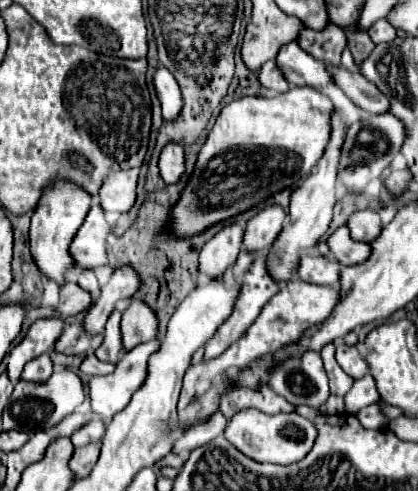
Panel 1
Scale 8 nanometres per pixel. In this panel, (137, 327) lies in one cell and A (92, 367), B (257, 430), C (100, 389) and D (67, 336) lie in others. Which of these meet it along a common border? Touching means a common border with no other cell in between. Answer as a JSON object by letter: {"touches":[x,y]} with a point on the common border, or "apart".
{"A":"apart","B":"apart","C":{"touches":[140,343]},"D":"apart"}

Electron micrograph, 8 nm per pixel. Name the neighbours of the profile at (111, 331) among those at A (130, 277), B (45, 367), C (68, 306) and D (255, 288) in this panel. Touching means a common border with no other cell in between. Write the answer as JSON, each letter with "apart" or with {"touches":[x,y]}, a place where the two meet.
{"A":{"touches":[107,320]},"B":"apart","C":"apart","D":"apart"}

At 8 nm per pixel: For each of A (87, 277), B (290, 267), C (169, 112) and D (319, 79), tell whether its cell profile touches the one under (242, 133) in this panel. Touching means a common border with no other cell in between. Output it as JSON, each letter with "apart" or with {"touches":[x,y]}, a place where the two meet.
{"A":"apart","B":{"touches":[329,136]},"C":"apart","D":{"touches":[307,86]}}

